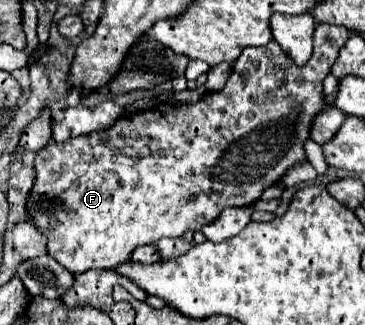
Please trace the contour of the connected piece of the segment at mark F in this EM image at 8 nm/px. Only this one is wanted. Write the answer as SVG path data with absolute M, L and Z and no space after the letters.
M317 25L315 33L313 33L315 51L313 51L313 57L305 65L297 65L287 53L283 53L283 49L277 45L277 41L269 41L267 45L260 47L247 47L241 53L241 57L235 61L235 67L233 67L233 73L231 73L227 85L221 91L209 91L197 103L191 103L191 105L179 105L179 103L157 105L157 107L151 107L147 111L123 115L119 121L115 121L115 125L111 129L87 133L83 137L71 137L71 141L63 141L63 145L55 145L55 143L45 145L35 157L35 173L37 175L35 175L33 189L27 197L27 215L31 217L31 223L39 229L39 233L43 237L47 237L47 255L53 257L59 265L63 265L67 271L71 271L75 275L85 273L89 269L115 269L121 263L129 261L135 247L151 245L163 237L179 239L187 231L201 231L201 227L215 221L215 217L219 217L219 213L227 207L253 205L257 199L261 199L261 193L265 191L265 187L271 187L273 183L277 183L285 175L285 171L289 167L293 167L295 163L305 161L303 143L309 139L311 117L319 109L323 109L323 105L325 105L319 85L321 85L323 77L327 77L331 65L335 63L339 49L345 45L347 39L349 39L349 33L343 27Z

